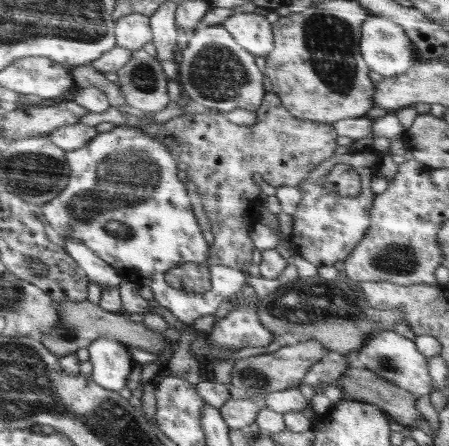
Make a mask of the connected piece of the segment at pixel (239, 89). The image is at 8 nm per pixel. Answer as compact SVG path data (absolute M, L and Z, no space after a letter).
M221 24L199 26L190 33L188 46L182 51L182 61L179 62L179 73L176 79L184 94L212 111L228 113L235 108L257 111L267 92L264 91L264 85L262 85L263 73L256 66L254 57L253 54L239 46Z

